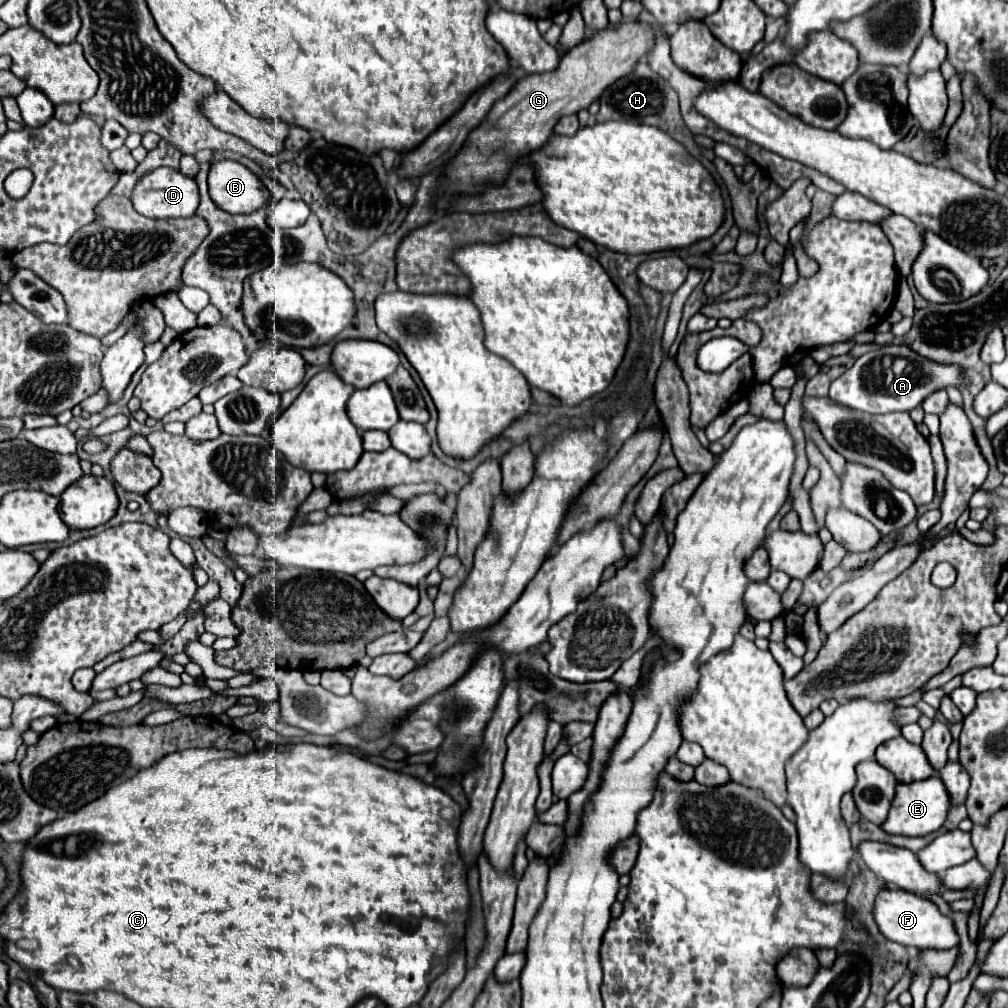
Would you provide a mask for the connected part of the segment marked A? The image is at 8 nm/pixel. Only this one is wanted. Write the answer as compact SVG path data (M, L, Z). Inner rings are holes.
M892 344L860 356L852 368L832 382L830 398L846 408L870 414L910 412L922 404L926 394L946 388L948 384L960 386L962 382L964 378L960 366L938 366L936 362L926 362L926 358L918 358L918 354L904 344Z

